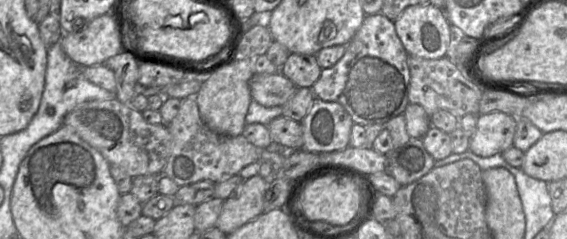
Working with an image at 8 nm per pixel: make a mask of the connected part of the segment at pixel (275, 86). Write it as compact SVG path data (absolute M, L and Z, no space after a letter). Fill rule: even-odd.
M281 71L274 74L254 74L249 81L251 97L264 107L283 106L297 87Z

